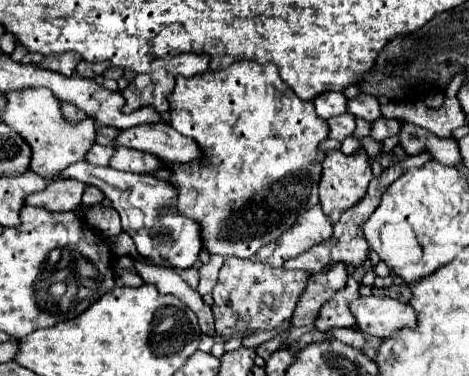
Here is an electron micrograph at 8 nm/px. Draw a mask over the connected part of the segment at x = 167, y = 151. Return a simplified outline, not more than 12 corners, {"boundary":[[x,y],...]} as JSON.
{"boundary":[[165,122],[121,130],[117,144],[171,164],[201,158],[199,146]]}

